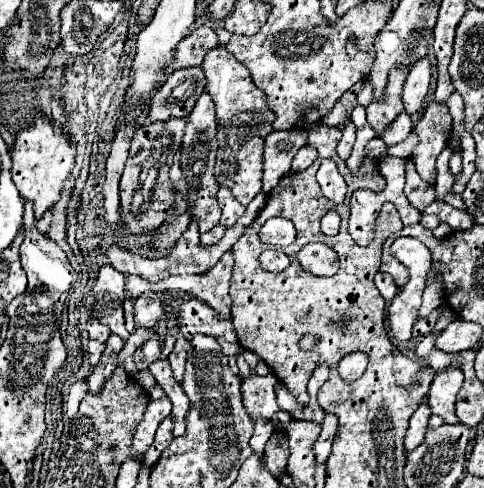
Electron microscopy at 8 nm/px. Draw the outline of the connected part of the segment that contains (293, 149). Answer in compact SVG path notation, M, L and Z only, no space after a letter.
M273 131L263 149L263 193L269 193L289 173L293 155L307 145L305 131Z

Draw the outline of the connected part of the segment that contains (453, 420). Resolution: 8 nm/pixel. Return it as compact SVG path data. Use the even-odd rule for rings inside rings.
M453 363L453 367L449 367L449 371L437 375L431 383L431 389L427 395L431 415L443 417L443 421L447 425L461 423L455 415L455 397L457 397L461 383L463 383L463 375L461 375L461 369L457 367L457 363Z

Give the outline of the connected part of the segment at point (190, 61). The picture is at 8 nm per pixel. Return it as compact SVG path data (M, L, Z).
M203 25L199 29L195 29L191 35L187 35L179 45L177 45L177 61L173 61L171 71L181 69L181 67L193 67L193 65L201 65L205 53L213 47L217 47L217 35L211 27Z

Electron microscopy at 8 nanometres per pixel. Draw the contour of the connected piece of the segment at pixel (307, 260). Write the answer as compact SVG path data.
M307 243L299 251L299 263L305 271L317 277L331 277L339 271L339 259L325 243Z

